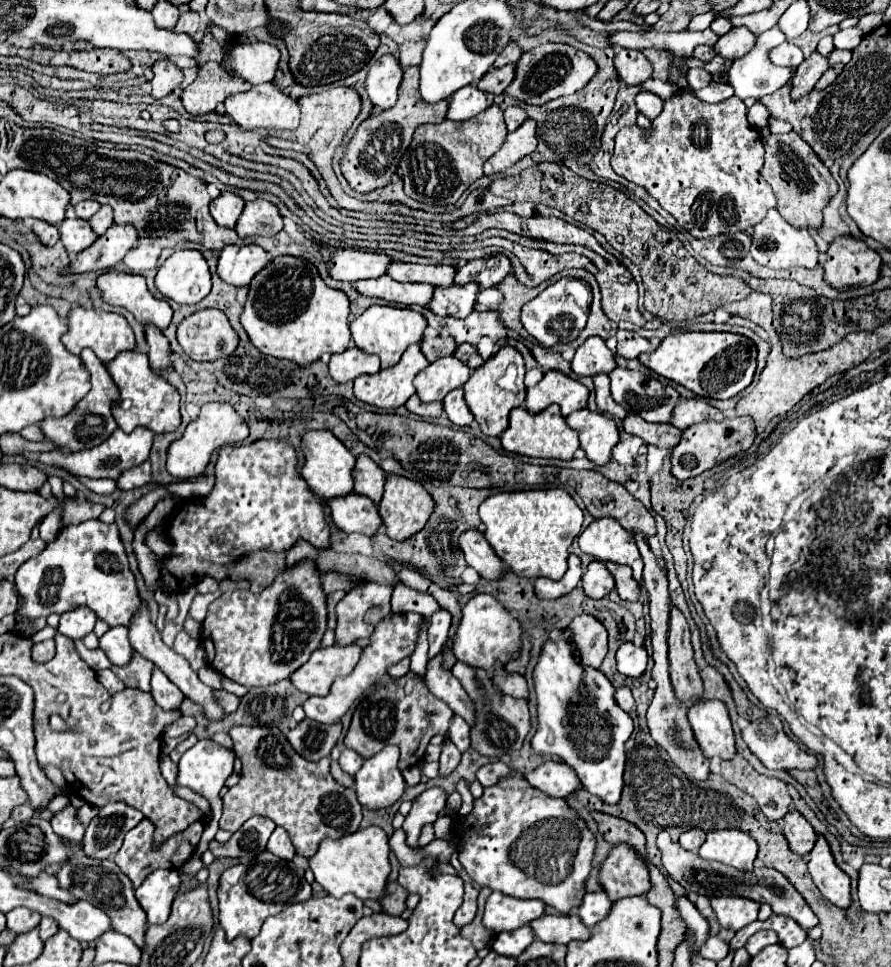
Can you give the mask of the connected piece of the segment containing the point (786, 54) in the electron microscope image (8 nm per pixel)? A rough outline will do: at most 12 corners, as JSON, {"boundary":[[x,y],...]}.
{"boundary":[[788,41],[774,47],[768,57],[774,65],[800,67],[800,47]]}

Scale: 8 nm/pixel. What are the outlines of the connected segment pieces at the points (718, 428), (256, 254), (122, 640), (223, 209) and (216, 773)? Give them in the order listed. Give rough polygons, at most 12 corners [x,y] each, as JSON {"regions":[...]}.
{"regions":[[[752,419],[696,423],[672,449],[670,473],[696,477],[746,451]],[[258,245],[220,251],[218,277],[248,287],[268,253]],[[112,627],[100,649],[114,665],[128,665],[132,645],[126,627]],[[222,193],[210,203],[216,225],[232,229],[242,213],[238,195]],[[198,741],[178,765],[178,783],[212,805],[194,854],[208,850],[222,816],[220,789],[232,775],[234,751]]]}

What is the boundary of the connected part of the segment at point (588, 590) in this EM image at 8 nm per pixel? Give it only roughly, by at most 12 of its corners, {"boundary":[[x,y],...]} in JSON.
{"boundary":[[592,561],[582,577],[590,599],[608,597],[614,579],[602,561]]}

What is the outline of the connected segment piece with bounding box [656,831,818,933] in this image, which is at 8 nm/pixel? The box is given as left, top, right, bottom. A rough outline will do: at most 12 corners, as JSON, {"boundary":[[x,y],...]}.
{"boundary":[[658,833],[662,871],[688,893],[768,903],[776,915],[818,925],[776,869],[740,871],[700,859]]}

